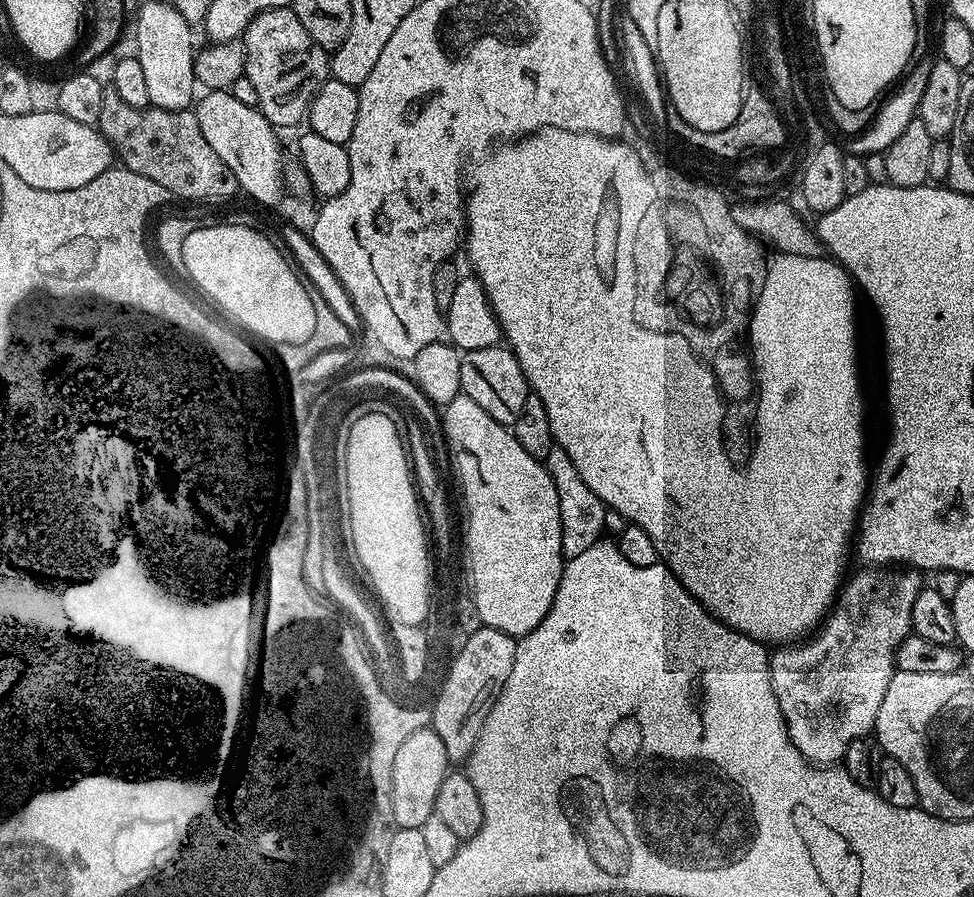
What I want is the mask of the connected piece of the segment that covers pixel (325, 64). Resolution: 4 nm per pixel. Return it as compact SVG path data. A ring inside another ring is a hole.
M290 6L258 14L248 24L242 41L246 50L244 76L247 87L256 96L260 113L276 130L303 125L312 99L329 79L329 53L306 34L306 26L298 22L298 14ZM299 68L300 72L296 72Z

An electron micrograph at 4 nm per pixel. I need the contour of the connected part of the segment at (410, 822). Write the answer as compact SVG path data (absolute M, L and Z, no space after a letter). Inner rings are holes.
M431 727L419 728L402 746L394 757L392 775L392 801L396 828L423 828L426 821L435 813L438 790L448 777L450 761L442 738Z

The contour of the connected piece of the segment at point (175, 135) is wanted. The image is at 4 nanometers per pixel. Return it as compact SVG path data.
M111 86L105 87L99 130L112 144L113 153L125 168L158 182L169 197L180 200L228 200L238 192L233 171L206 142L195 111L126 106Z

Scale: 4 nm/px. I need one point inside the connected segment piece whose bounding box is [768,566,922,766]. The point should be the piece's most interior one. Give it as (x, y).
(829, 687)

